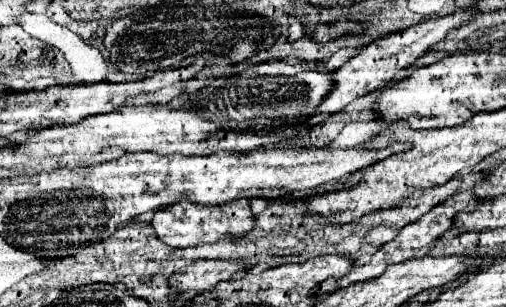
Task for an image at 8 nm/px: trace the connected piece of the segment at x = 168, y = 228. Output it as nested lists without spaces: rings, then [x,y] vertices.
[[[183,198],[175,204],[169,204],[161,210],[155,210],[151,216],[151,226],[157,232],[157,238],[173,248],[187,248],[187,246],[197,246],[197,244],[209,244],[217,242],[225,234],[231,236],[245,236],[249,230],[255,228],[255,218],[249,210],[249,200],[239,198],[227,204],[197,204],[191,202],[189,198]]]

